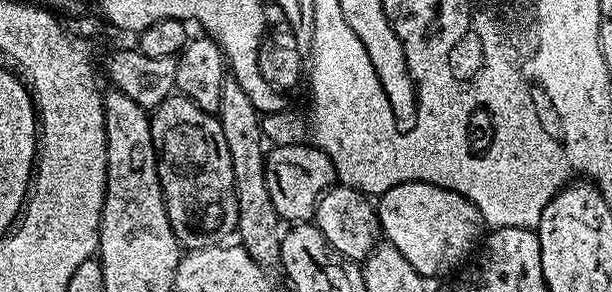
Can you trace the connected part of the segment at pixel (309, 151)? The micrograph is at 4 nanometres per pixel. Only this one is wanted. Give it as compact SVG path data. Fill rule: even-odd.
M307 142L272 147L266 157L269 198L273 198L273 206L280 221L310 221L315 215L315 205L319 203L320 196L336 183L335 167L331 159L323 153L323 149Z

